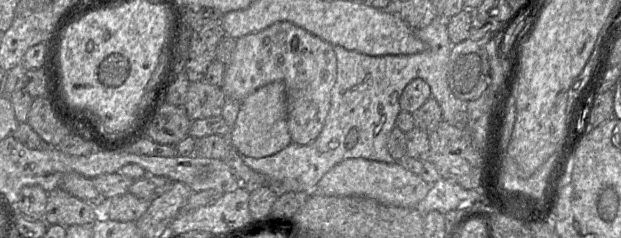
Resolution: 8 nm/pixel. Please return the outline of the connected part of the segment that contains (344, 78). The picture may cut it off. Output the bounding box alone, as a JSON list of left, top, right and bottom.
[241,17,467,194]

